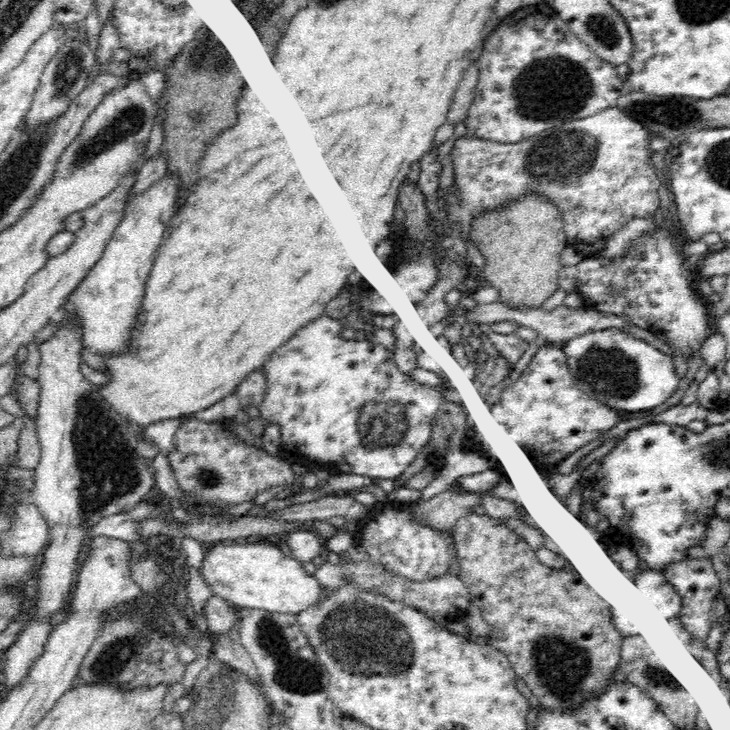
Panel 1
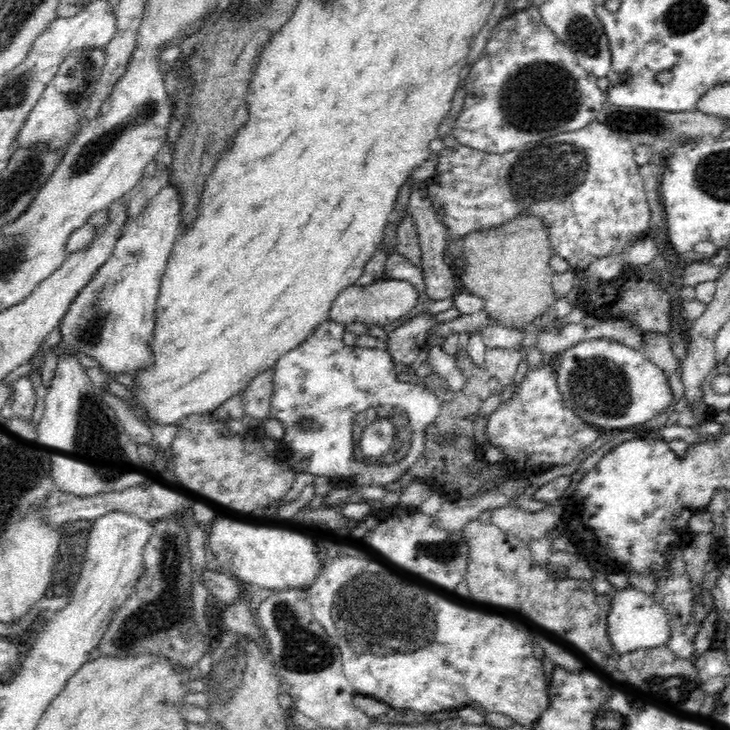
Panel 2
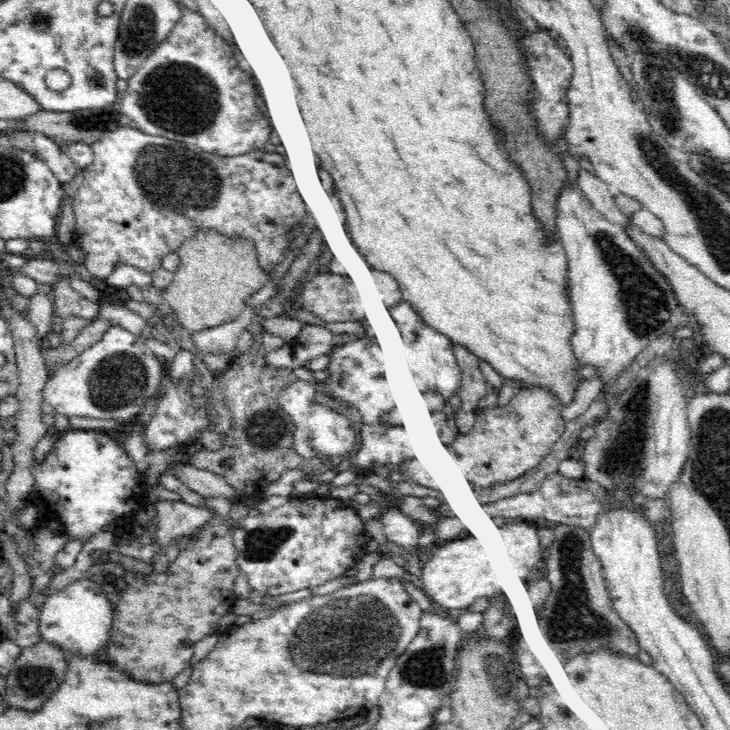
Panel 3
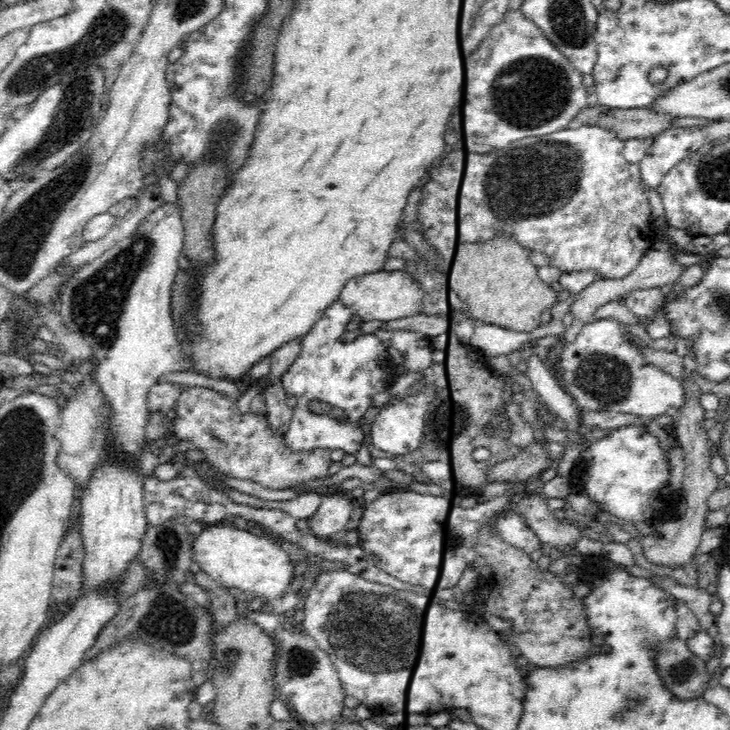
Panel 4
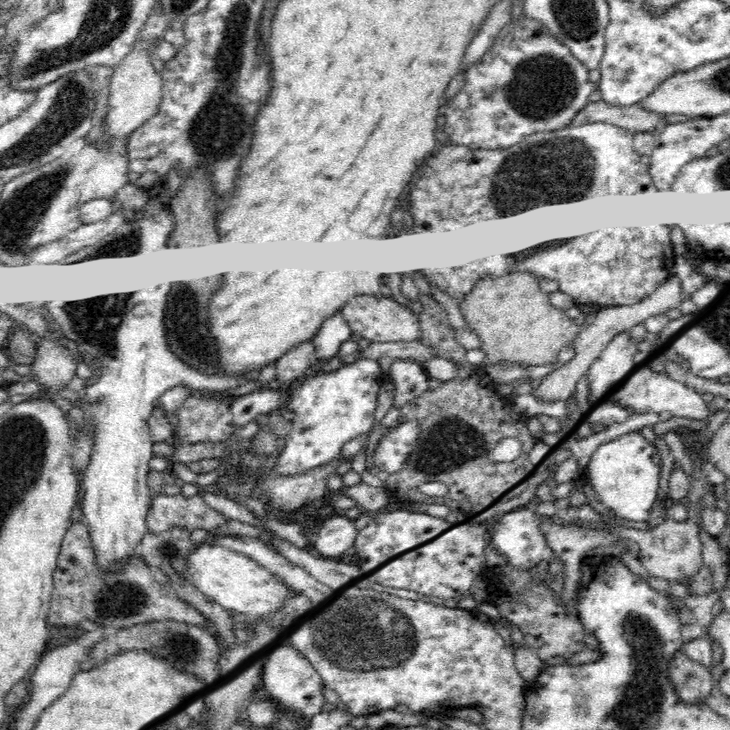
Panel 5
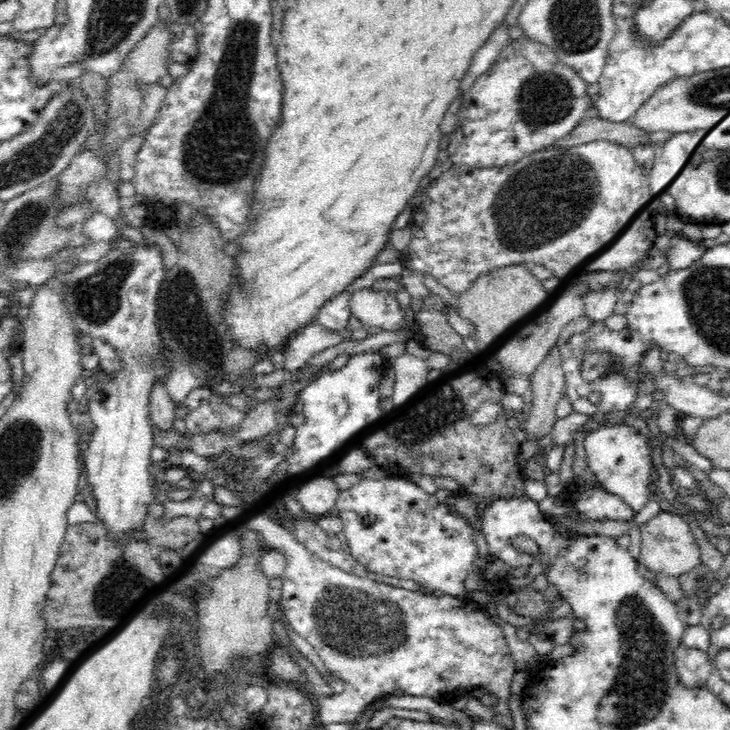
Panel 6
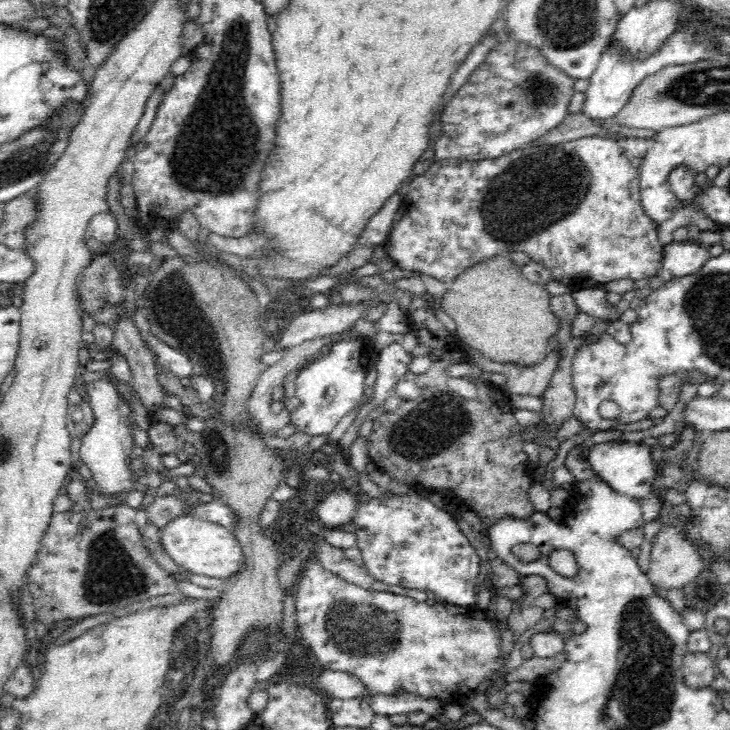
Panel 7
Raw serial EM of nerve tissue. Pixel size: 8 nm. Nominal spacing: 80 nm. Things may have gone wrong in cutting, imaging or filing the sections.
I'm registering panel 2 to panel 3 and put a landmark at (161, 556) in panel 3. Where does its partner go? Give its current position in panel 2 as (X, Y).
(550, 566)

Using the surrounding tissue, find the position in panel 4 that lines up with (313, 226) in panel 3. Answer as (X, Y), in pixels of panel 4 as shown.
(415, 223)

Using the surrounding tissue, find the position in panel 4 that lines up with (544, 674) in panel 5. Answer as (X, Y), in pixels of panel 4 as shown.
(538, 671)

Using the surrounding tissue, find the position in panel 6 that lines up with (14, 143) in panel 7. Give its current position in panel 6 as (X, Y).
(17, 146)

